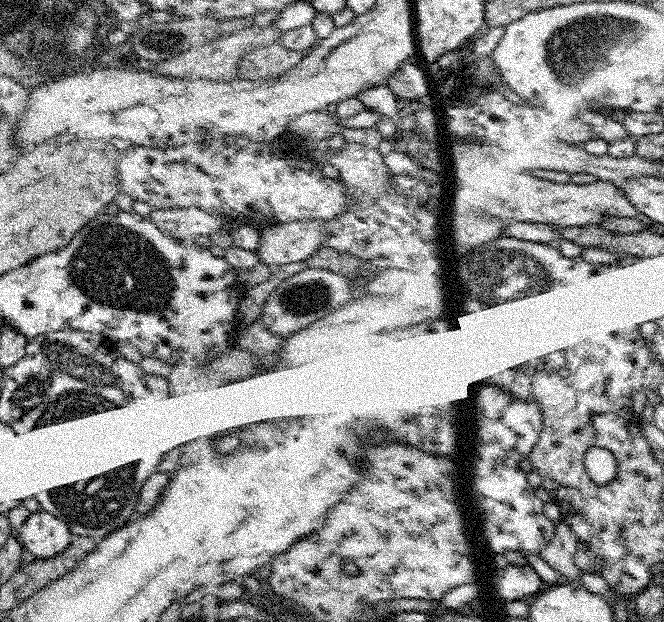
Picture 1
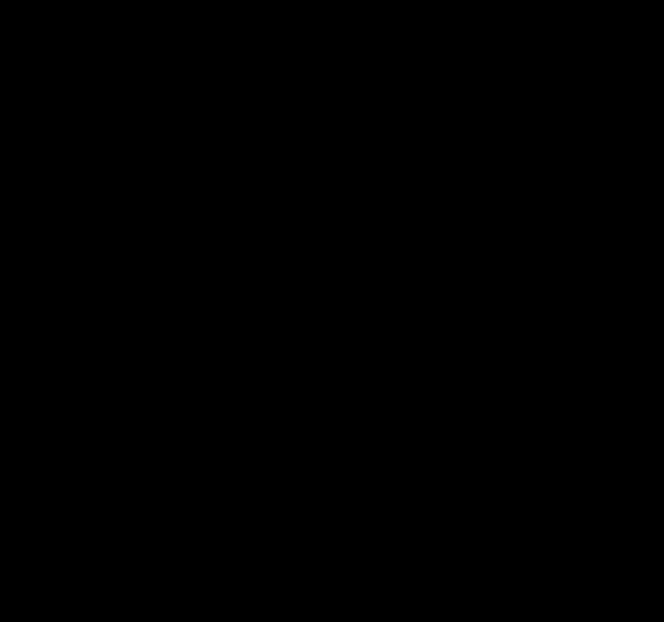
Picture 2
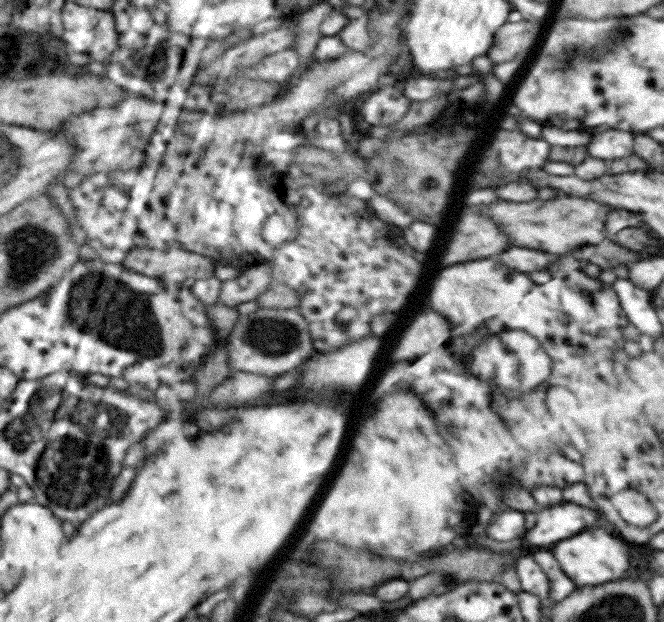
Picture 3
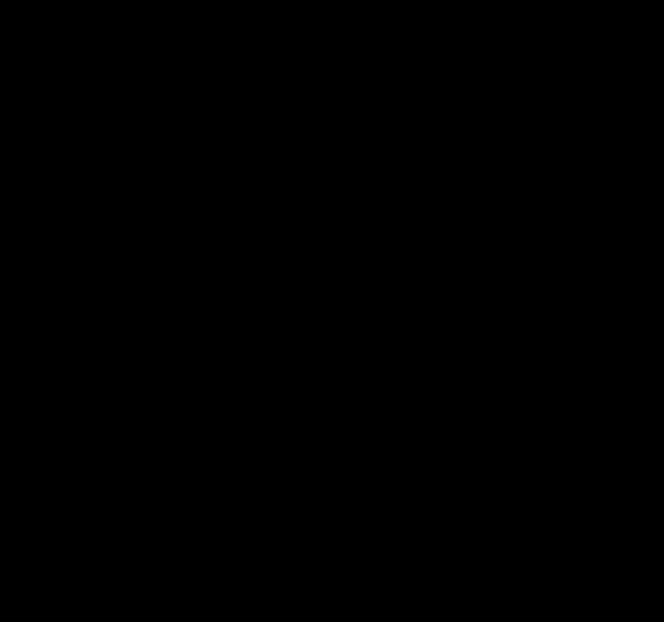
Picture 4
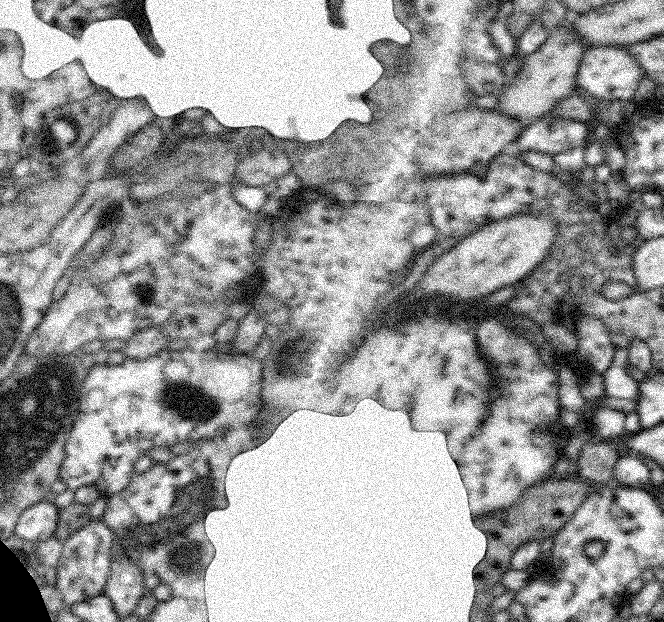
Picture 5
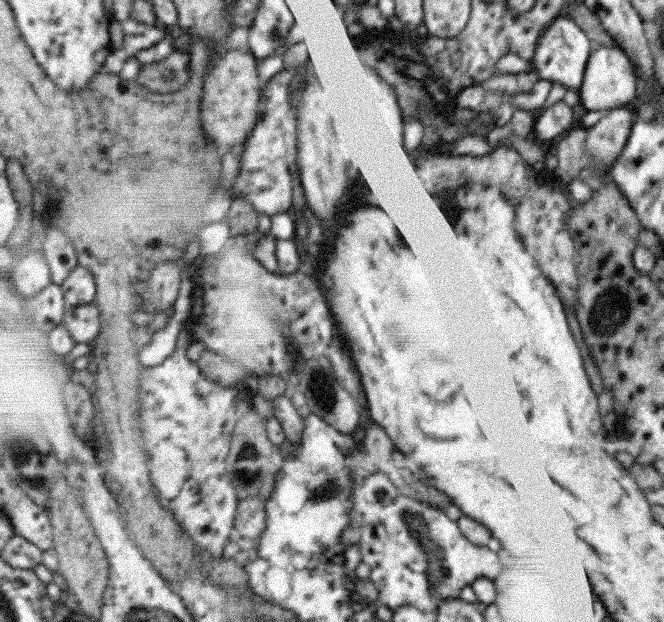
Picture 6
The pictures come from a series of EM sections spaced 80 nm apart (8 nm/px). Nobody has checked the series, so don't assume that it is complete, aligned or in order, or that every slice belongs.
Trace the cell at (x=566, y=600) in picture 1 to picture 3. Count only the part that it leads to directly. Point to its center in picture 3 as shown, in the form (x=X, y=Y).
(x=598, y=556)

